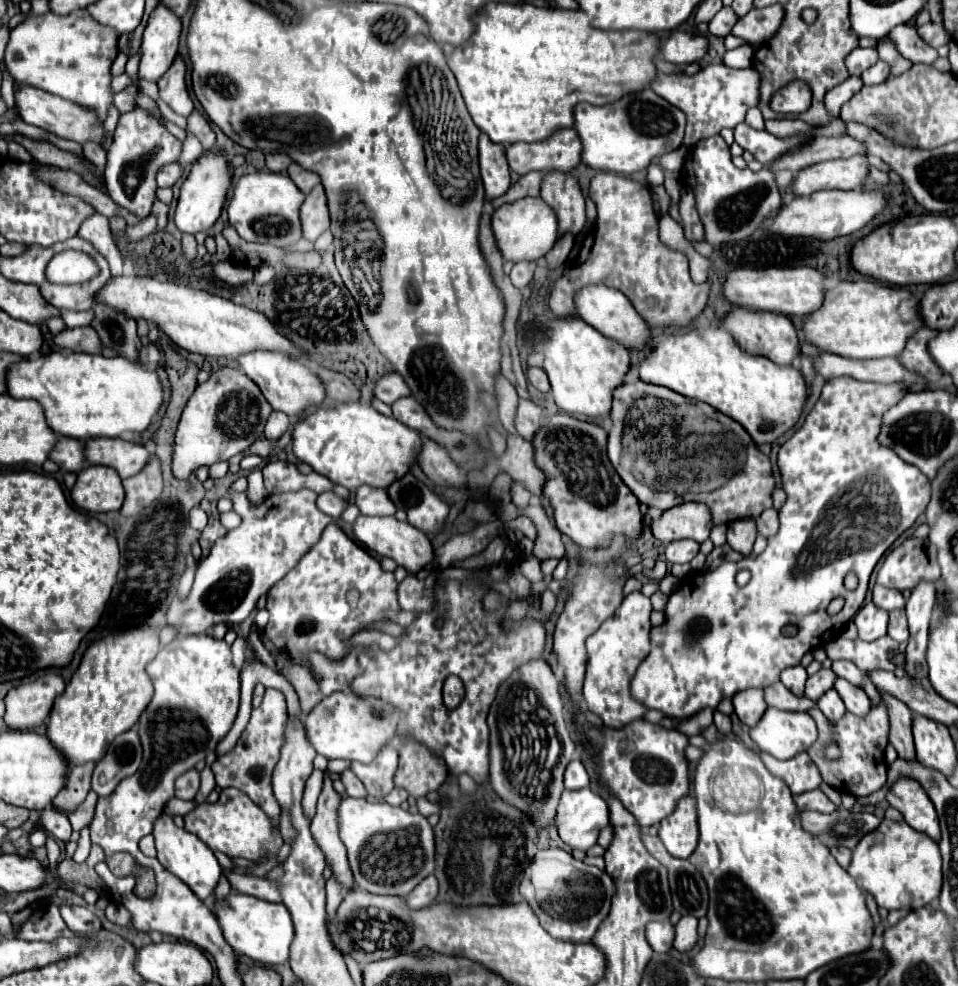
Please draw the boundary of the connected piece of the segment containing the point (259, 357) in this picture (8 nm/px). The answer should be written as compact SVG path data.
M252 352L252 354L244 354L238 358L240 368L244 370L246 376L250 376L258 388L262 390L262 394L266 396L268 404L278 410L288 414L290 418L300 416L306 408L310 408L312 404L320 404L326 398L326 388L322 384L322 380L310 372L310 366L292 360L284 354L272 354L272 352Z

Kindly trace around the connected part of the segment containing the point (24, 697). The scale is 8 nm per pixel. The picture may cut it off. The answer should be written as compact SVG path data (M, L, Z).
M52 672L40 676L34 682L12 688L4 698L4 722L12 730L30 730L40 726L48 718L56 696L60 696L64 688L64 680Z

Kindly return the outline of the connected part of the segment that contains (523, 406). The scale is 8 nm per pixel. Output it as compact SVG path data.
M520 398L514 418L514 428L518 430L518 434L522 434L526 440L532 440L532 434L540 428L540 424L544 424L542 408L526 398Z

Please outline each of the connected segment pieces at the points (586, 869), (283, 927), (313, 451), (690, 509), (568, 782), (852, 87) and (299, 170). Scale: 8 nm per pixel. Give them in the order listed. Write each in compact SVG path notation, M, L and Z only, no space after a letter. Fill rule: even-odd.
M560 848L538 850L524 878L520 880L520 894L532 906L542 928L556 940L590 942L604 916L608 916L614 882L606 872L576 860Z
M230 892L226 898L214 902L214 914L218 918L226 942L238 954L246 954L248 958L264 962L268 966L284 964L288 960L290 944L294 938L294 926L290 912L284 904L272 904L266 900L258 900L254 896Z
M360 402L338 404L334 410L316 410L302 420L292 434L294 454L300 462L310 464L318 474L324 474L334 484L348 490L360 486L388 488L410 472L422 450L422 436L416 430L376 412Z
M684 502L664 510L658 520L652 520L650 530L662 544L684 538L704 542L712 530L712 514L702 502Z
M574 758L566 766L564 786L566 786L566 790L580 790L580 788L588 788L590 786L590 778L588 778L588 774L584 770L584 764L578 758Z
M850 76L846 82L842 82L840 86L832 88L832 90L826 94L826 108L828 108L828 112L830 112L834 118L838 118L838 116L840 116L840 106L842 106L844 102L848 102L862 86L864 86L864 82L862 82L860 76Z
M292 162L292 164L288 166L288 176L292 178L292 182L294 182L304 194L308 194L308 192L320 182L320 178L318 178L316 172L304 170L304 168L302 168L300 164L296 164L296 162Z

